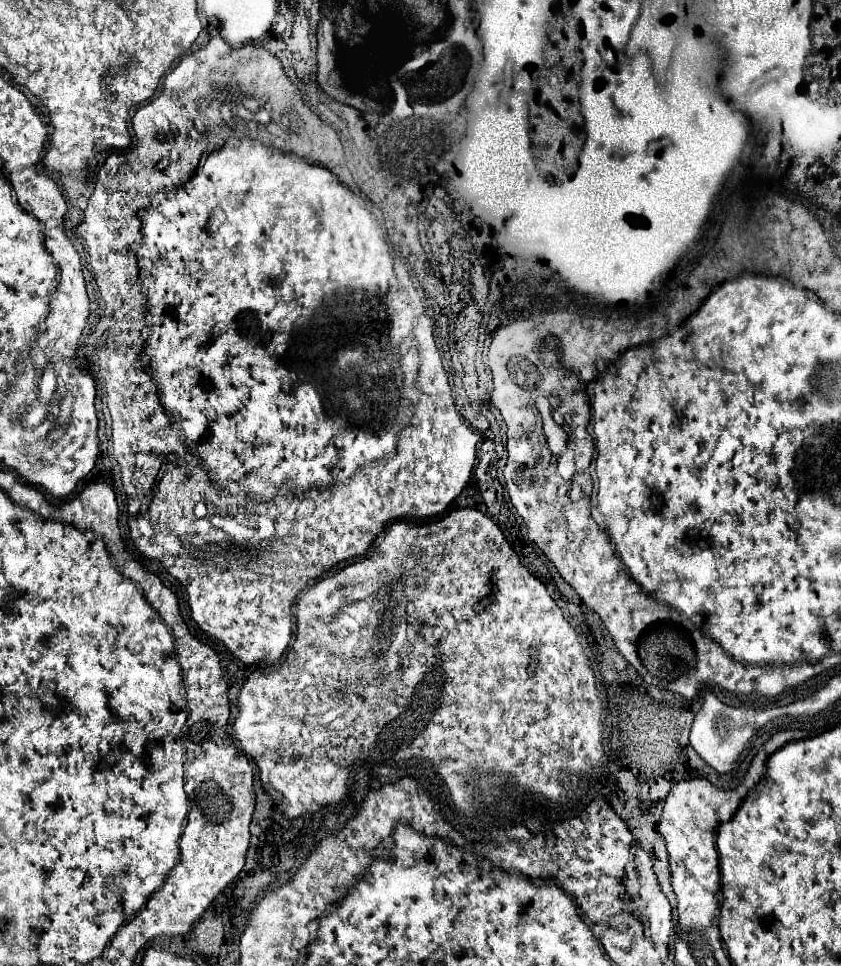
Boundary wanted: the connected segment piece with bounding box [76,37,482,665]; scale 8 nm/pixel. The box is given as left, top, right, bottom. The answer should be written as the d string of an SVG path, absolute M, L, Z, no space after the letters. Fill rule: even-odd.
M212 37L206 47L186 55L166 75L160 97L152 99L148 105L140 107L134 113L132 127L138 139L136 145L128 151L114 153L106 159L106 163L102 165L98 173L94 193L88 199L84 221L76 227L76 233L86 241L86 247L90 253L90 265L92 265L92 271L96 273L96 283L104 301L102 325L106 325L106 331L100 337L102 339L100 345L92 349L88 355L88 369L96 371L98 367L98 373L102 375L106 385L106 397L108 397L106 403L112 415L112 447L114 447L114 457L122 469L122 483L128 497L130 535L136 549L144 557L148 557L150 561L153 559L160 561L164 569L186 587L192 619L198 623L202 631L220 639L232 651L232 655L238 657L244 665L252 665L260 661L276 663L282 657L282 651L290 643L290 635L292 635L290 609L296 595L308 583L328 573L334 565L348 561L352 557L364 555L370 549L372 541L388 527L388 523L408 519L408 517L424 519L424 517L444 513L446 507L462 493L462 489L470 481L472 467L476 463L476 445L482 441L482 435L480 433L476 435L470 427L466 427L462 417L456 413L448 375L442 365L436 339L434 339L434 319L428 315L422 291L400 287L398 275L394 273L394 251L388 245L384 231L382 231L382 257L376 247L380 223L372 213L372 201L364 195L352 193L344 185L352 181L344 165L344 147L338 133L332 127L324 125L322 119L304 105L300 91L284 75L280 61L272 53L252 45L242 49L232 49L220 37ZM354 345L356 345L356 363L348 361L348 371L344 371L346 367L338 363L338 355L344 347L354 349ZM142 351L144 351L142 359L146 361L148 371L144 365L136 365L138 355Z

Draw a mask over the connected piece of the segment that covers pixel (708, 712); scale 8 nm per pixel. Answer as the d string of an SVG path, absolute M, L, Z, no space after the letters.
M708 691L704 695L702 709L698 711L698 715L696 715L694 723L692 723L690 745L718 773L730 773L732 767L734 767L734 763L736 763L736 759L744 751L746 743L752 739L752 728L756 733L760 728L769 723L767 714L764 714L764 712L759 712L759 714L763 714L763 718L759 715L759 718L754 720L754 711L752 709L748 709L748 707L728 707L728 705L724 705L722 701L718 701Z

